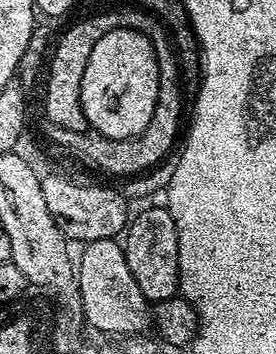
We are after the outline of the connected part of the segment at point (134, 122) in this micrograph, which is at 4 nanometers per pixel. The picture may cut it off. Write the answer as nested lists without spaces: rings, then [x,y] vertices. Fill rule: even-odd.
[[[117,27],[105,36],[99,36],[91,60],[87,60],[87,69],[83,72],[81,85],[81,103],[85,113],[85,121],[96,133],[127,140],[139,136],[151,124],[151,116],[155,112],[155,104],[159,96],[159,64],[156,63],[156,52],[152,41],[141,31],[133,31],[127,27]]]

